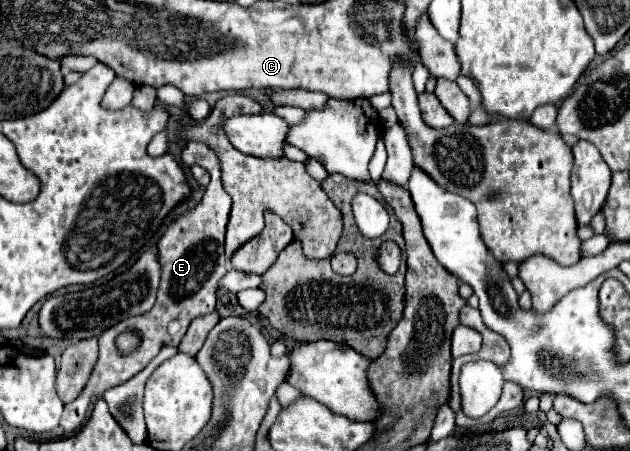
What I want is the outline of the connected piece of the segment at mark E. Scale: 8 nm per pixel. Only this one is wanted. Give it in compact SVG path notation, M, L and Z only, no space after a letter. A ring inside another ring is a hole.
M197 140L189 142L181 152L181 162L187 166L199 164L209 170L211 182L207 186L207 192L205 192L201 204L197 208L185 212L183 216L179 216L169 226L169 230L163 234L163 238L157 242L157 254L159 254L159 264L161 264L161 284L157 290L155 306L147 314L123 320L99 336L99 360L95 364L95 370L93 370L85 390L71 404L65 404L65 412L61 416L61 428L67 434L75 434L81 430L85 418L91 412L93 400L101 398L105 390L109 390L117 384L123 384L129 378L133 378L135 374L139 374L159 354L159 350L167 344L167 338L169 338L169 328L167 328L169 322L173 322L175 318L179 320L183 310L187 316L181 318L181 326L179 326L177 334L171 336L171 346L179 346L179 342L185 336L193 318L215 310L217 288L219 288L217 280L221 280L221 276L225 276L225 272L227 272L223 240L225 240L225 226L227 226L229 212L231 212L231 196L225 192L225 188L221 184L219 158L207 144L201 144ZM127 330L135 330L139 334L141 344L137 346L135 354L117 352L115 338Z

